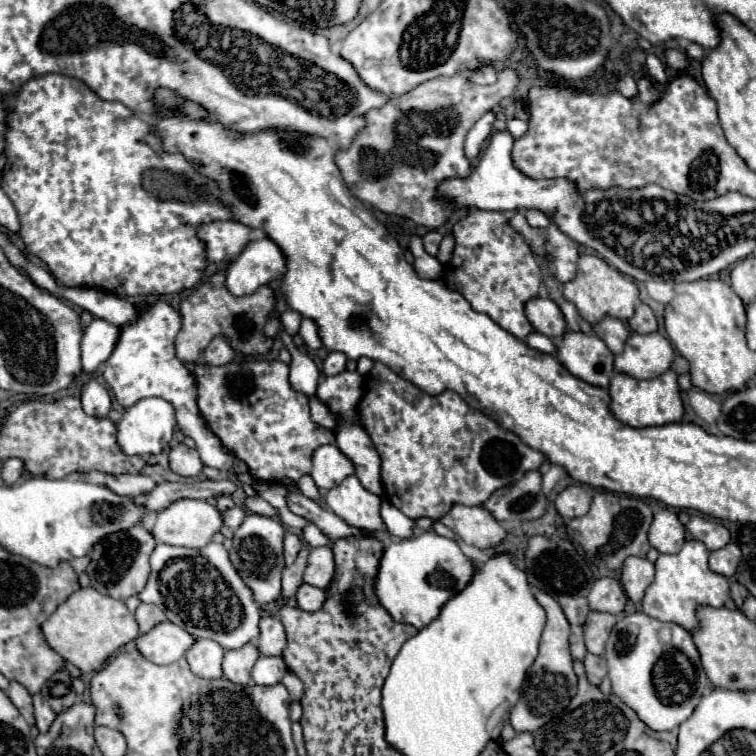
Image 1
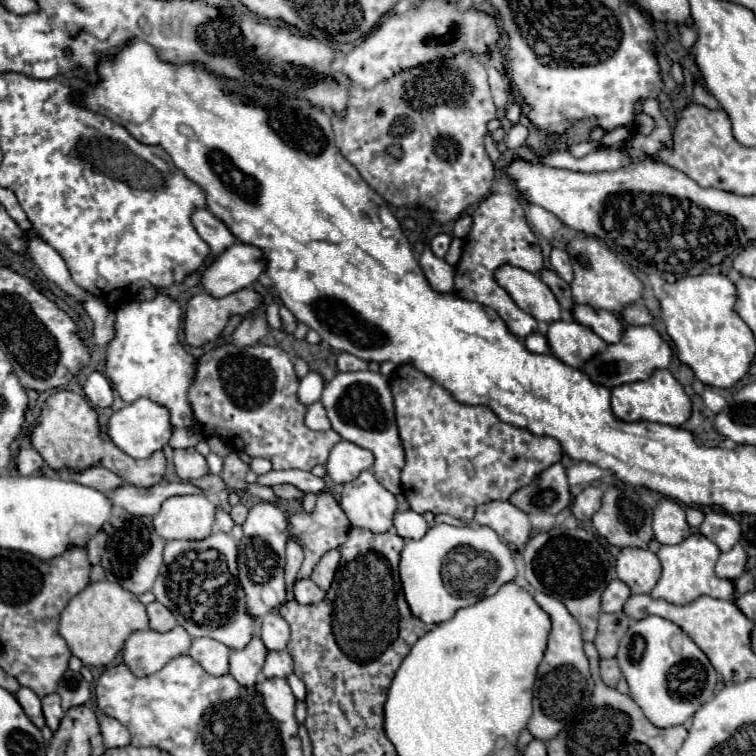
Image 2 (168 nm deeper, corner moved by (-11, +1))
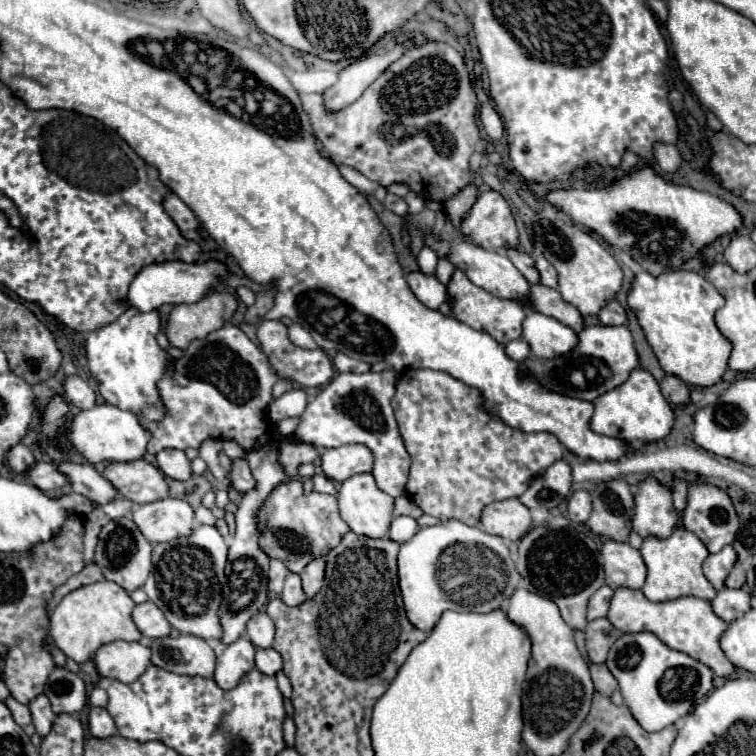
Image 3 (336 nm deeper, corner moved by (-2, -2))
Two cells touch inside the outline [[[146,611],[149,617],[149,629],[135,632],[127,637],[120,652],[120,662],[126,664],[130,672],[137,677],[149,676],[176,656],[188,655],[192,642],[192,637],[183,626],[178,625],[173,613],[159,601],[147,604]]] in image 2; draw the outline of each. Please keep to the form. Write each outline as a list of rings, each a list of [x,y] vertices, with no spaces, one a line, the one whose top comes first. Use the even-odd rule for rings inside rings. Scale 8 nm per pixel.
[[[153,601],[146,605],[147,617],[149,617],[149,629],[155,632],[168,632],[178,625],[175,616],[166,606]]]
[[[181,625],[168,632],[143,630],[127,637],[120,652],[120,662],[137,677],[149,676],[176,656],[188,655],[192,637]]]

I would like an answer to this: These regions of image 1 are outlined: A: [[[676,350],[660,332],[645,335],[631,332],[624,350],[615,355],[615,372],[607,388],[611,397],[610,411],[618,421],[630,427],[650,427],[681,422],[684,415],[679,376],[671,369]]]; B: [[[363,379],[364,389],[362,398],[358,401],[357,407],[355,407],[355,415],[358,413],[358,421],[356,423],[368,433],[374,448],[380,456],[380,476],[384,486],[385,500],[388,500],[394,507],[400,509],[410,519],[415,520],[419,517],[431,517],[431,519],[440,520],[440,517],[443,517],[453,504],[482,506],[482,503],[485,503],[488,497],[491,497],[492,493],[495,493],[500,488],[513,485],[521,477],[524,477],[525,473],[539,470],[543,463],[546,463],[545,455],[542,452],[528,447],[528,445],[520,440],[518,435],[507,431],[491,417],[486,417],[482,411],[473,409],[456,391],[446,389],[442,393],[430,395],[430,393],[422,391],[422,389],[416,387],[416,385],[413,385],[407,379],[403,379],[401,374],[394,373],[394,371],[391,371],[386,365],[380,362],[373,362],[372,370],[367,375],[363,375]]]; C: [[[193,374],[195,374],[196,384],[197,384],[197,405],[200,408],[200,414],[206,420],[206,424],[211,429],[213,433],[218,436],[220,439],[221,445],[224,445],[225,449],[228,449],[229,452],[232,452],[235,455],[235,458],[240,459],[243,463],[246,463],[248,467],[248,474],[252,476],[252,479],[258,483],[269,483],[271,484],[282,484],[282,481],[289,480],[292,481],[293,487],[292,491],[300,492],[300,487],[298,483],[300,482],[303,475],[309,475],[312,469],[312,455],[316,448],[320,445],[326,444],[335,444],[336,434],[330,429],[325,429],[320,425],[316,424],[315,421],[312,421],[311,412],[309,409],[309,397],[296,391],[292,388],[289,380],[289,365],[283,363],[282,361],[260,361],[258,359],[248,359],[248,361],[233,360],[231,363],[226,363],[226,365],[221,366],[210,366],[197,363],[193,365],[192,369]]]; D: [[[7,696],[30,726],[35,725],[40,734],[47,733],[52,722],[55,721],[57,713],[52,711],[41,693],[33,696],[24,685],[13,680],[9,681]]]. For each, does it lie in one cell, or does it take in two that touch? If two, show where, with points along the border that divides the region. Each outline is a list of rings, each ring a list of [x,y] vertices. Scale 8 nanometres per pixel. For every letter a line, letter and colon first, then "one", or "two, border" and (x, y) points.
A: two, border (670, 367), (663, 373), (651, 378), (636, 378), (627, 372), (615, 372)
B: one
C: one
D: two, border (33, 696), (32, 705), (35, 724)

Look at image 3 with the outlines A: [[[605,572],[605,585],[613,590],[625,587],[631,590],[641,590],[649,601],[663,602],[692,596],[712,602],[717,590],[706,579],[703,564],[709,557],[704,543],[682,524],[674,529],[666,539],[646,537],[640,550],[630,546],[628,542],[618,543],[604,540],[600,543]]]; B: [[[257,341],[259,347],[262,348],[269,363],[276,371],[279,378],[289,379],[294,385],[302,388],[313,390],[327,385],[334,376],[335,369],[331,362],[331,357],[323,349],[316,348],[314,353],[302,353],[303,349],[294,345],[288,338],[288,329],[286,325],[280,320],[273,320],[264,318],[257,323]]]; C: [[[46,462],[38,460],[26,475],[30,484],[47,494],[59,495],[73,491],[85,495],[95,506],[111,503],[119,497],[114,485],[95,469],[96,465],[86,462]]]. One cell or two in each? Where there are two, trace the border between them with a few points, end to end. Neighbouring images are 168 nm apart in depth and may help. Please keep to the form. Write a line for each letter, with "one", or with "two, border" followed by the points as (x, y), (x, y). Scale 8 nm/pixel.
A: two, border (639, 550), (646, 568), (645, 582), (641, 590)
B: one
C: two, border (56, 461), (55, 464), (68, 478), (68, 490)

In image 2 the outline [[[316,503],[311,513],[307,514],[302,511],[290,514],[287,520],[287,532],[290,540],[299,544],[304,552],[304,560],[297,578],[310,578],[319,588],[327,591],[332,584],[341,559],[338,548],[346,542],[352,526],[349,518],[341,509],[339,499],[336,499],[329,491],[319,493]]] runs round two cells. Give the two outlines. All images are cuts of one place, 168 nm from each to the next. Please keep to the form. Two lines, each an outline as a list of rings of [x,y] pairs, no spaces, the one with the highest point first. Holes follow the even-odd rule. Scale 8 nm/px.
[[[329,491],[321,492],[318,495],[318,500],[313,508],[313,512],[308,513],[293,512],[288,516],[288,536],[290,540],[301,546],[304,552],[304,560],[300,567],[298,579],[310,578],[313,567],[317,565],[319,559],[331,549],[338,549],[346,542],[351,524],[349,518],[343,509],[341,509],[339,499]]]
[[[331,549],[319,559],[317,565],[313,567],[310,580],[313,580],[319,588],[328,590],[335,577],[341,556],[338,549]]]

